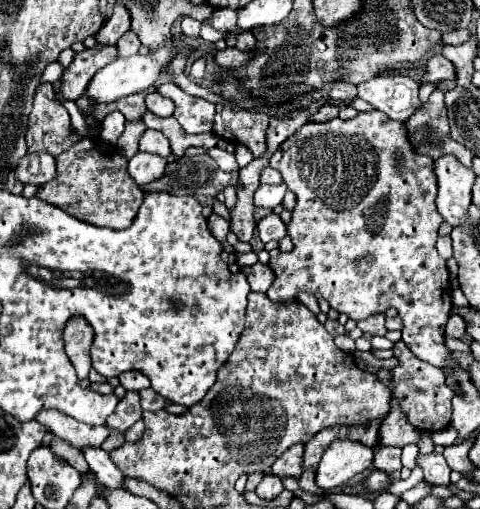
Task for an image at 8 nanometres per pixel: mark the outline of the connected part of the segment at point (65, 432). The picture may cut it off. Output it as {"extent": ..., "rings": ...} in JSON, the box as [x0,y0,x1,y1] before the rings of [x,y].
{"extent":[35,410,109,448],"rings":[[[43,410],[35,416],[35,420],[75,448],[101,446],[101,442],[109,436],[107,426],[87,426],[59,410]]]}

